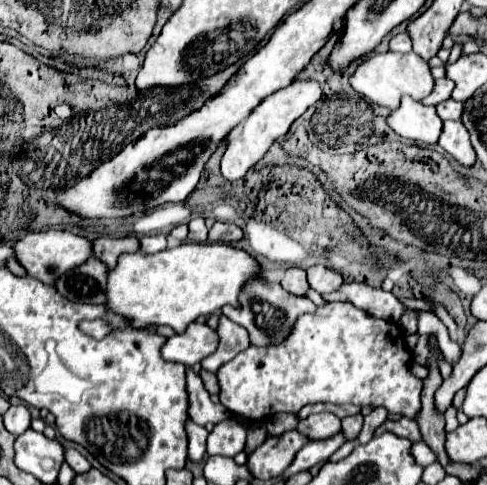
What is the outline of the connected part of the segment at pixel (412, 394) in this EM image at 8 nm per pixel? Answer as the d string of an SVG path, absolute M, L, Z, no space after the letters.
M336 301L318 307L316 313L300 315L298 323L294 323L294 331L290 331L282 343L270 347L250 345L230 363L224 363L216 371L220 385L218 397L230 413L240 415L248 423L260 423L276 413L298 413L304 405L310 403L386 407L388 413L400 413L408 419L414 419L420 411L422 381L410 371L410 365L412 353L406 347L404 333L398 323L376 319L348 301Z

